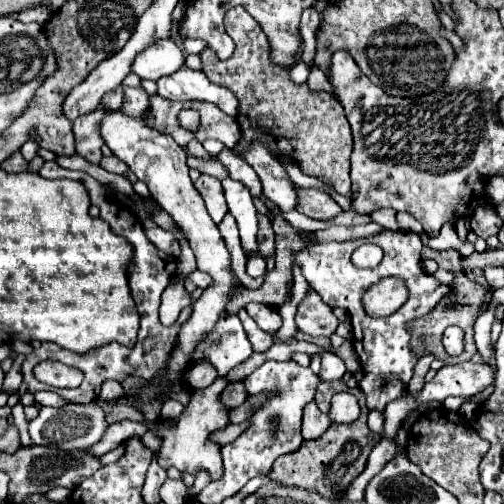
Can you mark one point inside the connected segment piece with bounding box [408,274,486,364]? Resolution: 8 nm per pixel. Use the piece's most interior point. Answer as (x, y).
(461, 309)

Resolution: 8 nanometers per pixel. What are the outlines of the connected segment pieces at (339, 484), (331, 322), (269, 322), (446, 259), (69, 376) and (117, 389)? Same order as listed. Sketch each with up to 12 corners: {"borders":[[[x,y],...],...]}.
{"borders":[[[360,418],[332,424],[320,438],[280,456],[280,484],[316,488],[338,500],[364,470],[376,434]],[[314,290],[298,304],[296,326],[332,336],[338,318]],[[250,304],[248,314],[264,332],[276,332],[282,316],[272,306]],[[424,248],[424,258],[440,268],[460,268],[460,252]],[[54,360],[40,362],[34,376],[54,388],[76,388],[78,368]],[[112,380],[104,382],[100,398],[116,402],[124,394],[122,386]]]}

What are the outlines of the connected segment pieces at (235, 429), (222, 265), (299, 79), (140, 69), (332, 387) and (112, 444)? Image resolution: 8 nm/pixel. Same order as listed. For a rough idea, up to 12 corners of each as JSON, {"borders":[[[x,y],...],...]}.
{"borders":[[[228,424],[224,430],[214,432],[210,439],[221,445],[231,443],[250,426]],[[118,110],[100,122],[106,146],[188,236],[214,284],[192,304],[160,396],[190,366],[226,310],[230,254],[170,136]],[[300,62],[290,70],[296,86],[306,82],[310,68]],[[158,40],[136,56],[132,72],[158,80],[184,66],[172,40]],[[342,380],[320,382],[314,402],[320,410],[330,408],[330,398],[336,392],[350,388]],[[132,420],[116,422],[88,452],[114,450],[130,436],[142,436],[148,426]]]}

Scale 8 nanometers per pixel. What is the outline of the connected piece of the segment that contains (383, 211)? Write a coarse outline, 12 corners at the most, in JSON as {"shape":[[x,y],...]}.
{"shape":[[381,208],[370,214],[385,229],[403,231],[396,211]]}

